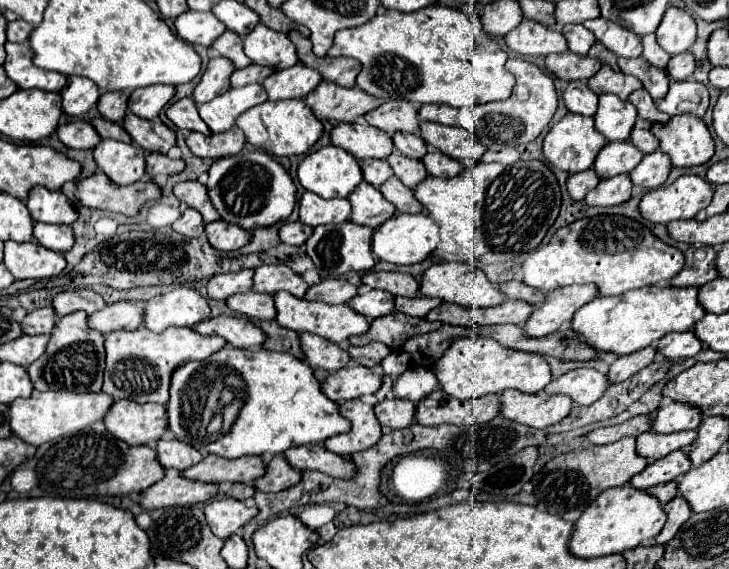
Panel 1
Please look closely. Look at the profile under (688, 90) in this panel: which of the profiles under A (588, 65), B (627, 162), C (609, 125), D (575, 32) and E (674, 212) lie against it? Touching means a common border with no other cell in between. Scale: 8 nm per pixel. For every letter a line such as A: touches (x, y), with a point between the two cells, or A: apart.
A: apart
B: apart
C: apart
D: apart
E: apart

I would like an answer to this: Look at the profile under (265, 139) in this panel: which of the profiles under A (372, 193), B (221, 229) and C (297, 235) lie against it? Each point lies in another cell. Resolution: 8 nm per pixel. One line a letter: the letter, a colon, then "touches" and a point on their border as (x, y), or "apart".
A: apart
B: apart
C: apart

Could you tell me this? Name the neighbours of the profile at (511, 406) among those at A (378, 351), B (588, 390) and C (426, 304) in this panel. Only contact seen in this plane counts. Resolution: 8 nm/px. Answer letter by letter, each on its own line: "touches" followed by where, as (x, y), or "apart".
A: apart
B: touches (559, 394)
C: apart

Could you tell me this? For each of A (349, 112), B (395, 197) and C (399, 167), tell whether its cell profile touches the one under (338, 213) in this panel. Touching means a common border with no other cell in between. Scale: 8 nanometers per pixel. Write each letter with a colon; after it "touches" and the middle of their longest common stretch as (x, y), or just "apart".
A: apart
B: apart
C: apart

